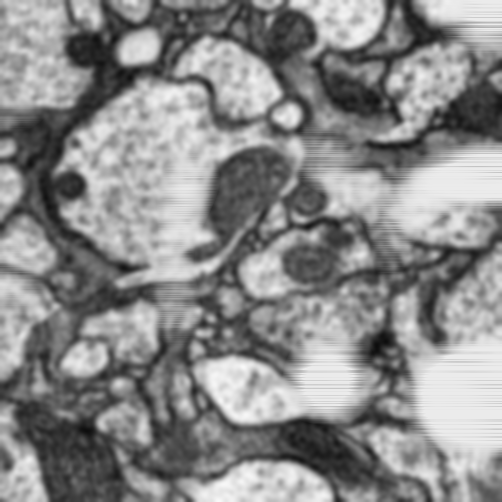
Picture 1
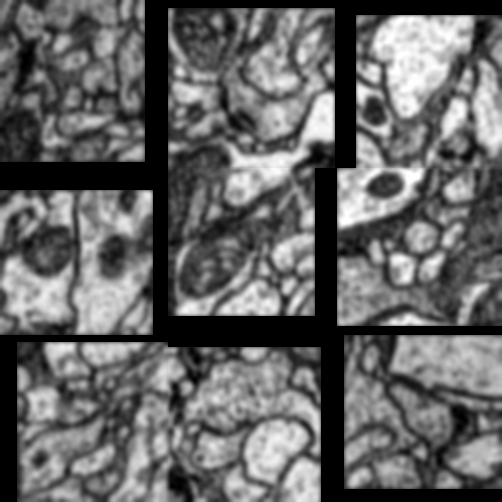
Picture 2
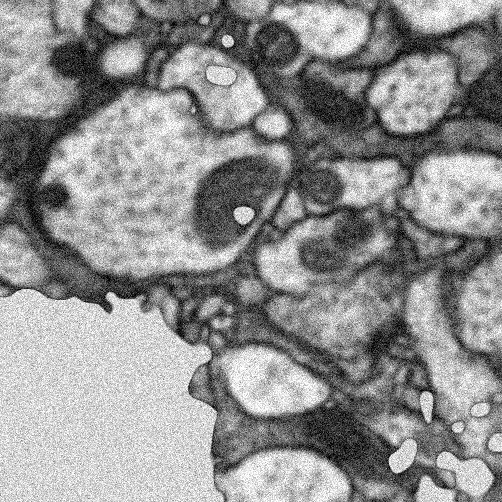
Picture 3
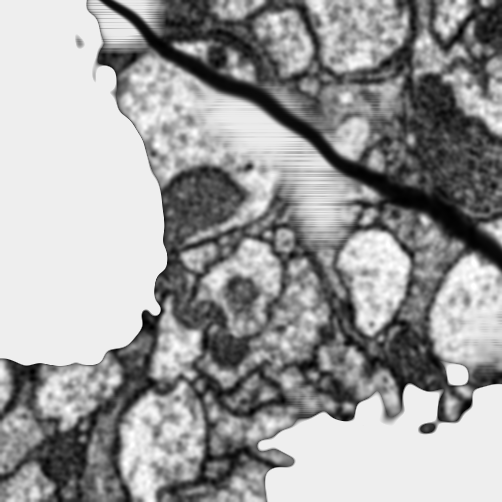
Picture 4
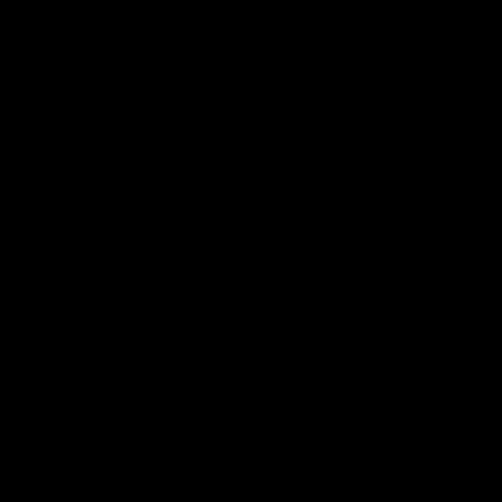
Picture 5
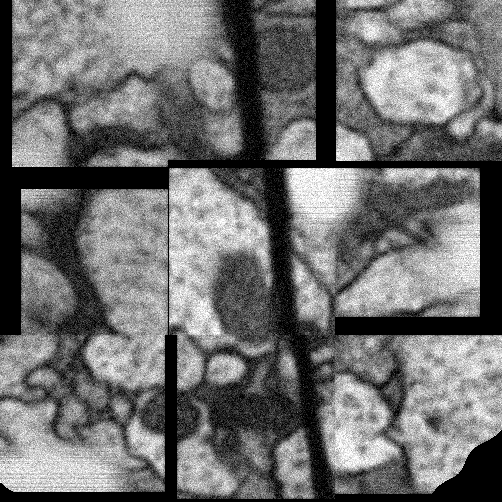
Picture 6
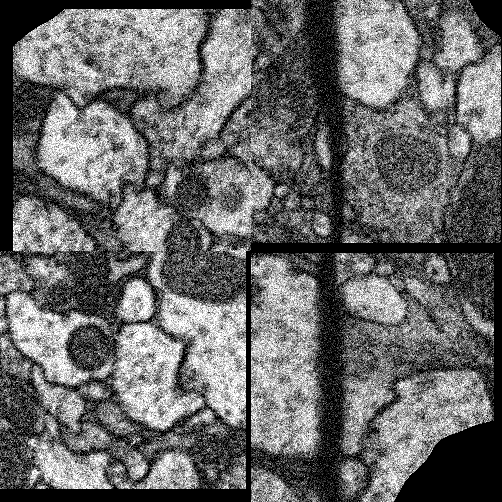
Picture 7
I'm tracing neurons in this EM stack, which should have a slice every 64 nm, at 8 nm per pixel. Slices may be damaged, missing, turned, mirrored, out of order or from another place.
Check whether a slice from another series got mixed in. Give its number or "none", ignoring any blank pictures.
2

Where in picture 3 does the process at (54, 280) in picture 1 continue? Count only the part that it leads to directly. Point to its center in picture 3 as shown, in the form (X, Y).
(54, 292)

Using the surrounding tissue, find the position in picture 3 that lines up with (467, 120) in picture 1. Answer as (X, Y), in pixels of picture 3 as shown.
(483, 110)

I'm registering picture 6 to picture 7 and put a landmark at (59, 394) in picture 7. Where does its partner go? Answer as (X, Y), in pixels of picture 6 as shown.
(116, 443)

